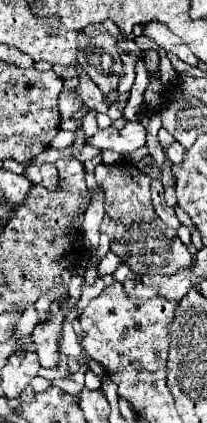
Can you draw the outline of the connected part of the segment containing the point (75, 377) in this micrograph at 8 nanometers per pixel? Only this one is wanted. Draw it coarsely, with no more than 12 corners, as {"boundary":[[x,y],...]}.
{"boundary":[[84,373],[54,379],[62,391],[78,397],[84,387]]}

